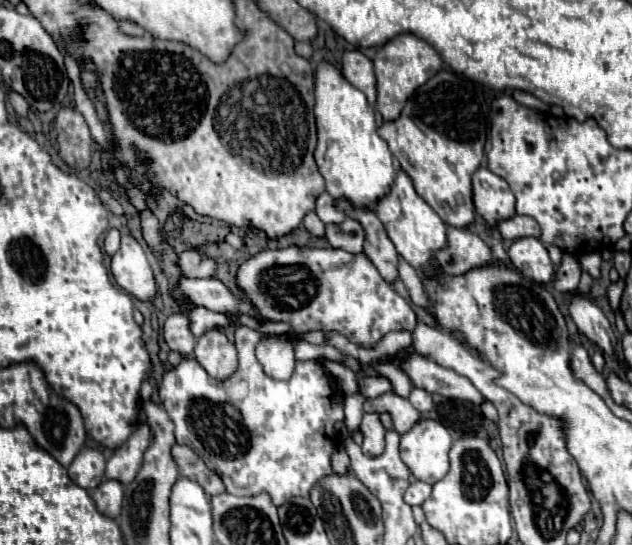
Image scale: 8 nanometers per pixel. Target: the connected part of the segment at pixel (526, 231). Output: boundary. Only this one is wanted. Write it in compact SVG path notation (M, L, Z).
M520 214L498 222L496 228L502 234L502 238L508 238L508 240L518 240L524 236L536 236L536 238L540 236L538 222L530 216L520 216Z

